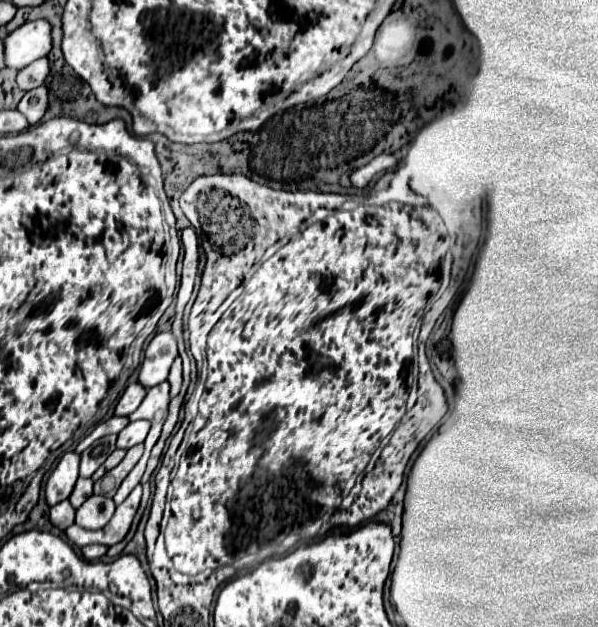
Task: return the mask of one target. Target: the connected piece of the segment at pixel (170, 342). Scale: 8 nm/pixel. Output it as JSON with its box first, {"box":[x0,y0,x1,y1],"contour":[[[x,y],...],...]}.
{"box":[139,332,177,388],"contour":[[[171,332],[157,334],[145,350],[145,358],[139,368],[139,384],[143,384],[145,388],[153,388],[165,382],[175,358],[177,358],[177,342],[173,334]]]}

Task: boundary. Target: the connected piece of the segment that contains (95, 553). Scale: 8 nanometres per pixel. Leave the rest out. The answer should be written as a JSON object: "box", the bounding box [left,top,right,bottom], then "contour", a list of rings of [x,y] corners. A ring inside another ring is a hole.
{"box":[81,544,107,560],"contour":[[[89,544],[89,546],[83,546],[81,552],[83,552],[85,560],[97,560],[97,558],[105,556],[107,546],[103,546],[103,544]]]}

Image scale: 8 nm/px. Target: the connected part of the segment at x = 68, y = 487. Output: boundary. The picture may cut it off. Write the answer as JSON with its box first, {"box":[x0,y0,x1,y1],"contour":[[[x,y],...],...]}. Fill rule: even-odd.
{"box":[45,452,79,506],"contour":[[[65,452],[57,468],[51,472],[45,484],[45,500],[49,506],[55,506],[61,500],[67,500],[79,476],[79,454]]]}

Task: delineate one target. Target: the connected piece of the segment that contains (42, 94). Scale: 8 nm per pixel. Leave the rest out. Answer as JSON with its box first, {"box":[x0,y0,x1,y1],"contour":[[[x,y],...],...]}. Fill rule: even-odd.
{"box":[17,86,47,124],"contour":[[[41,86],[25,92],[21,102],[17,104],[17,110],[27,118],[29,124],[37,124],[47,110],[47,88]]]}

